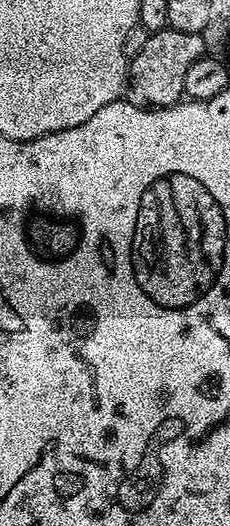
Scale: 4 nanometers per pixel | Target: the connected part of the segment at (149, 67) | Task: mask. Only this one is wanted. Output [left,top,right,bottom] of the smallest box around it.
[125,27,204,108]

